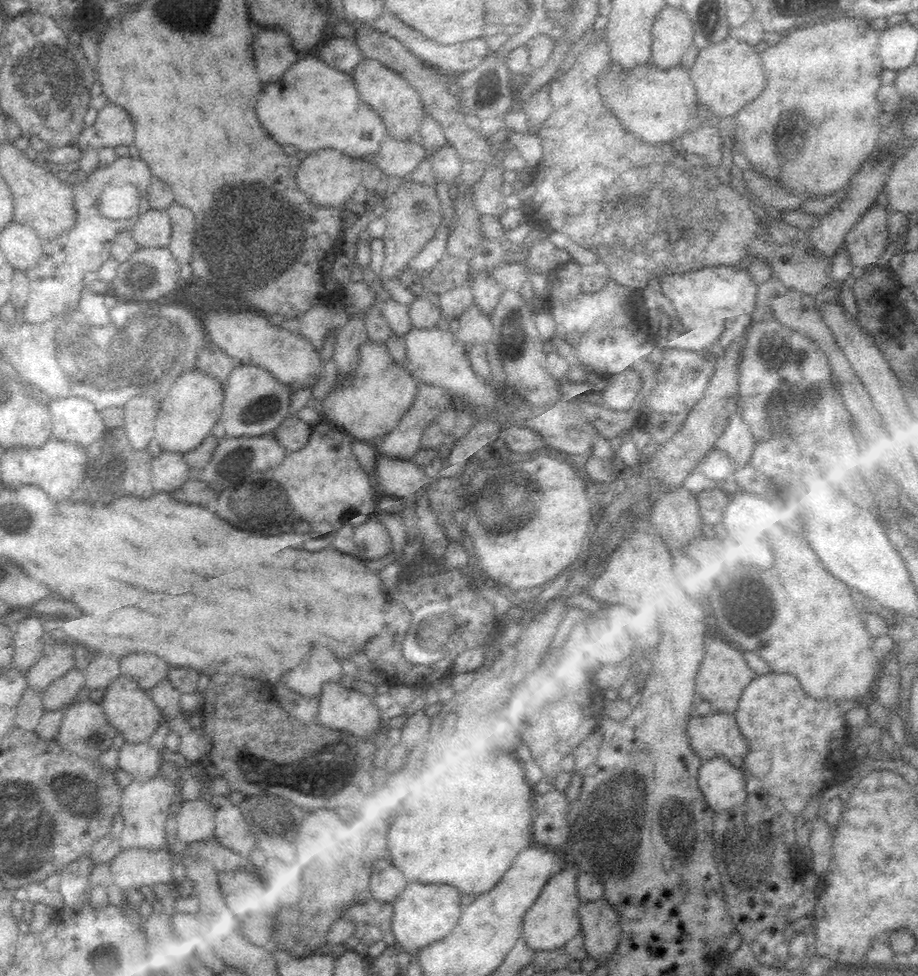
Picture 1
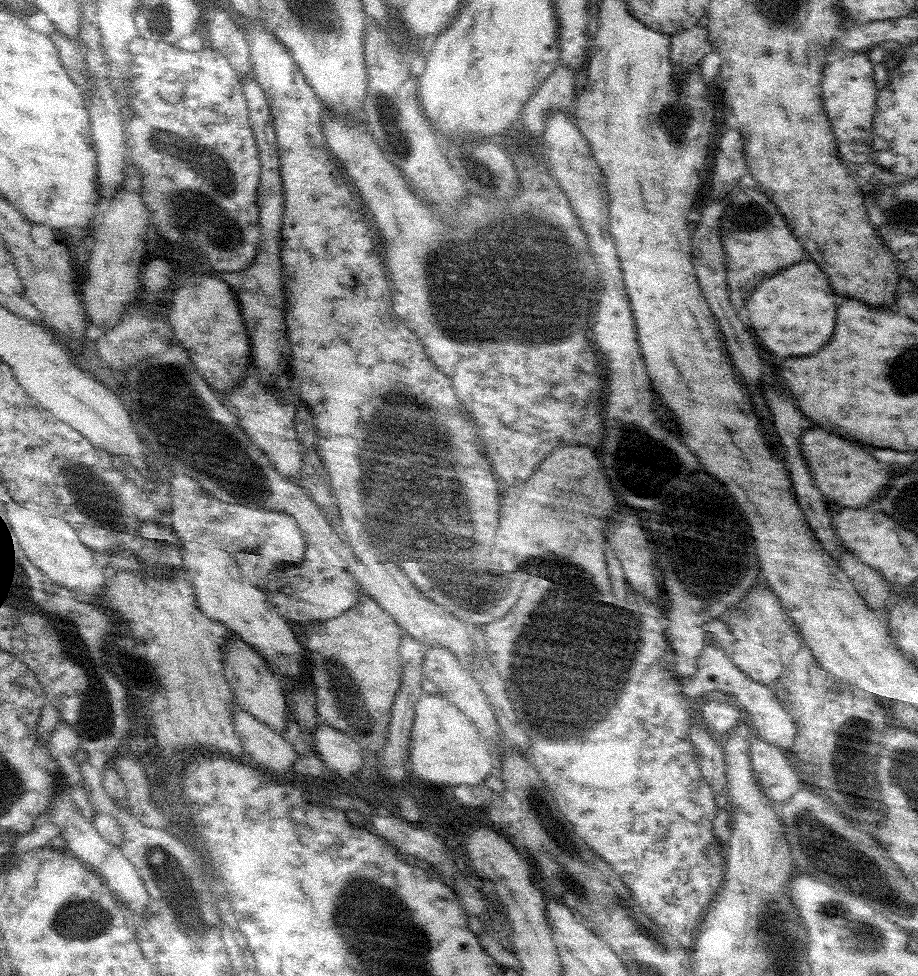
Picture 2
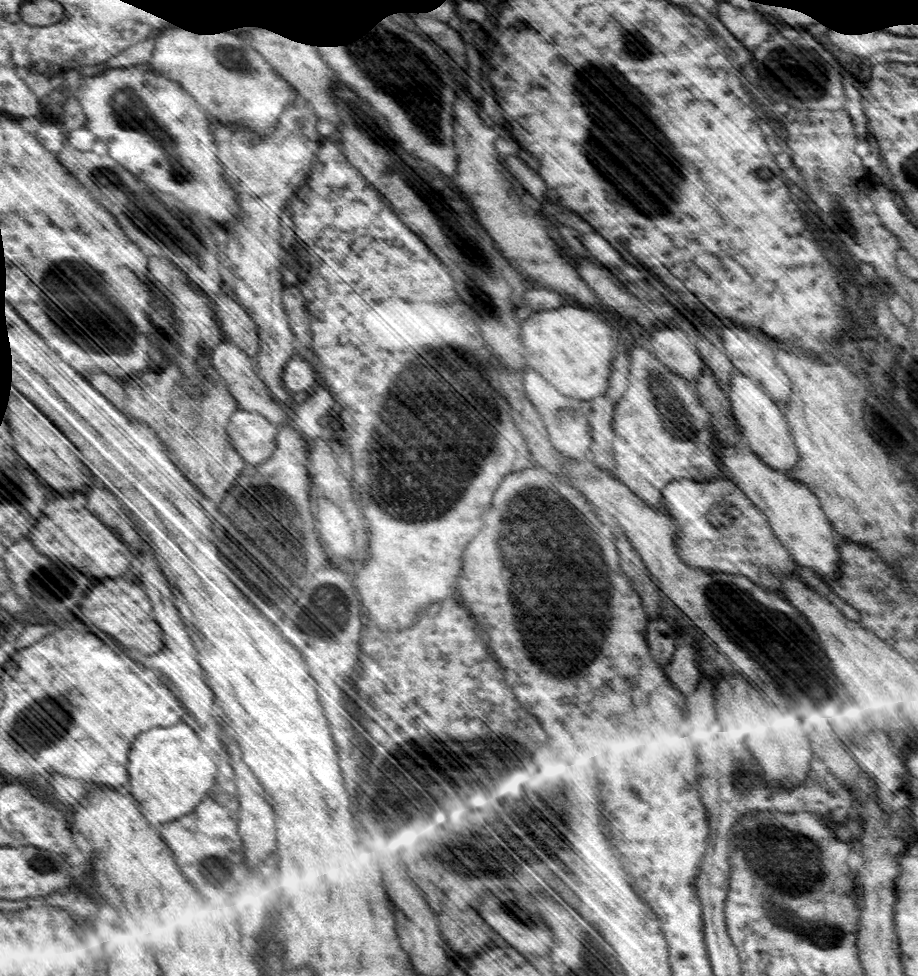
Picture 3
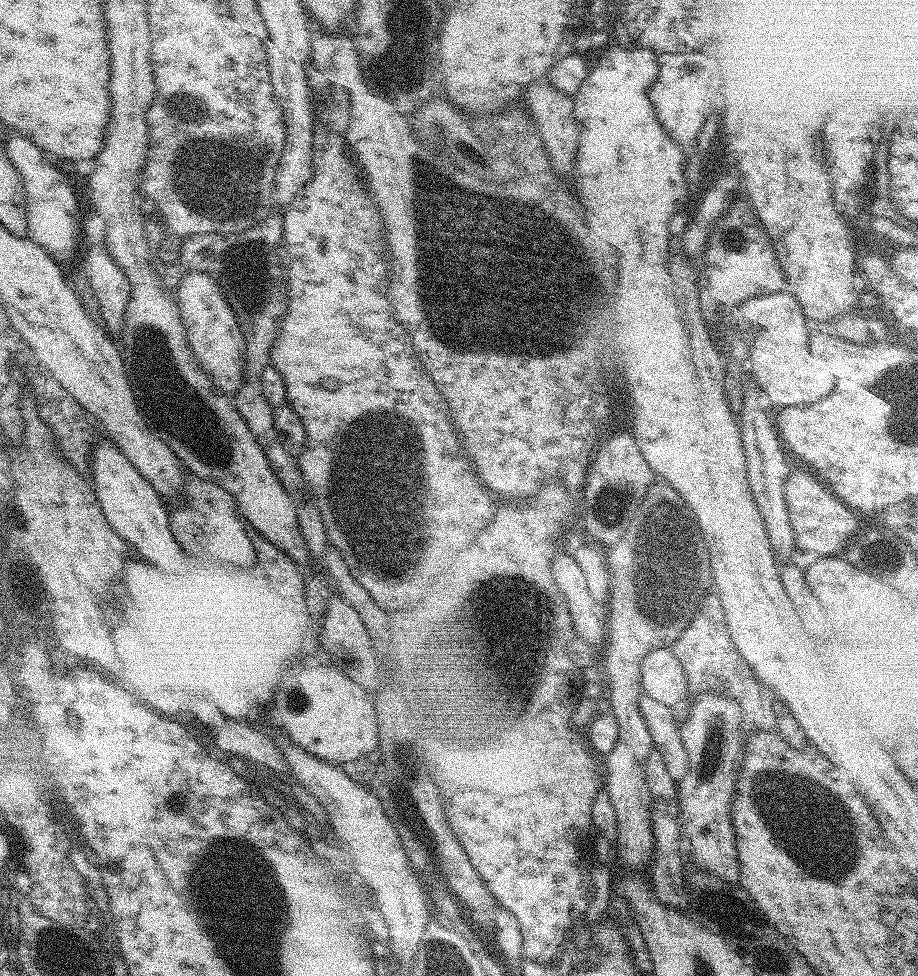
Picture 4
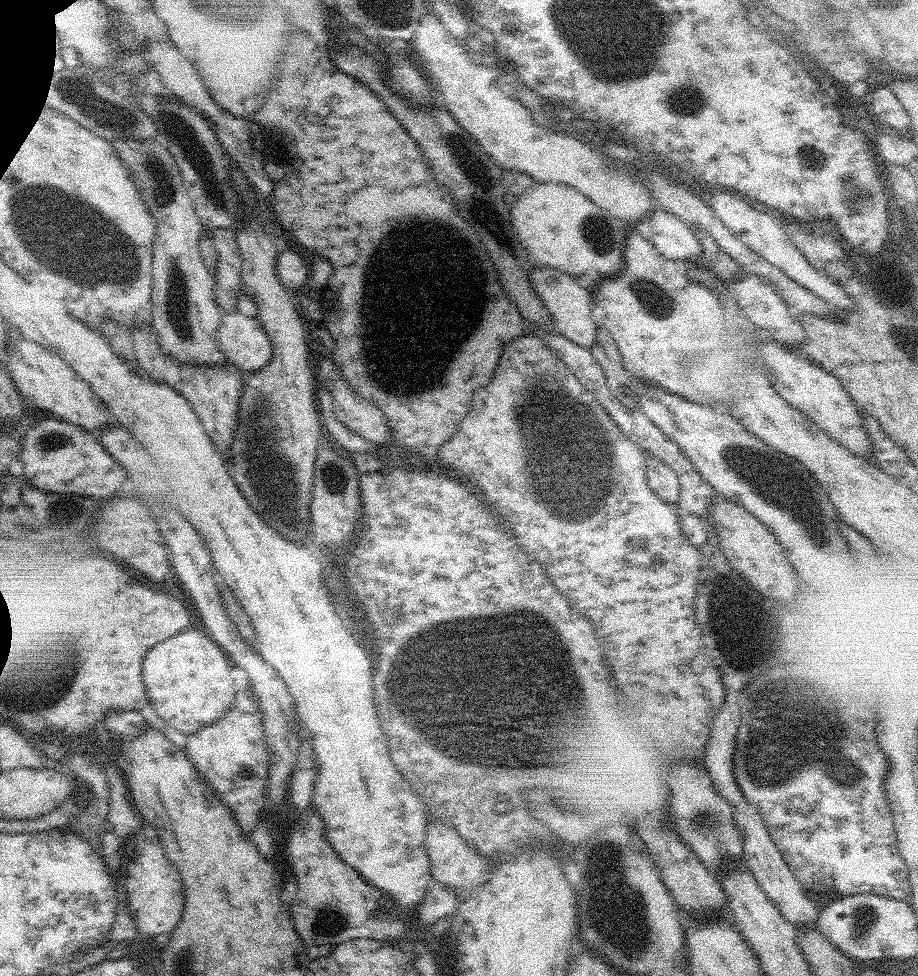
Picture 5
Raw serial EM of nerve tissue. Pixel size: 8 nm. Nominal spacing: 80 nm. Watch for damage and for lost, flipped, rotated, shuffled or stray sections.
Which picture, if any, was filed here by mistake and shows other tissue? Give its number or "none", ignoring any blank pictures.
1

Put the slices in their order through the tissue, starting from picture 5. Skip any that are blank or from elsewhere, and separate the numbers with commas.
5, 4, 3, 2

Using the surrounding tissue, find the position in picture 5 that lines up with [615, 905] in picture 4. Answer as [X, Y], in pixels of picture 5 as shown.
[236, 104]

